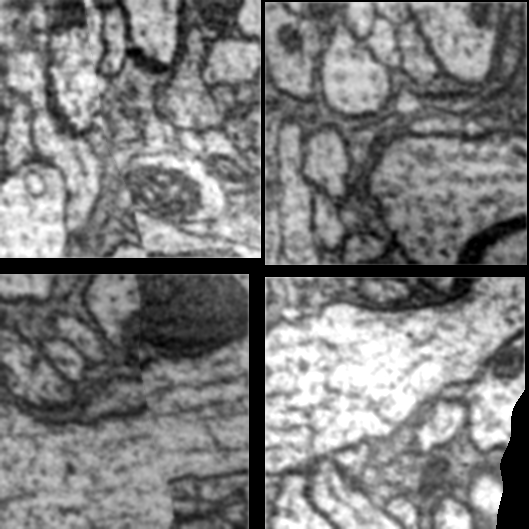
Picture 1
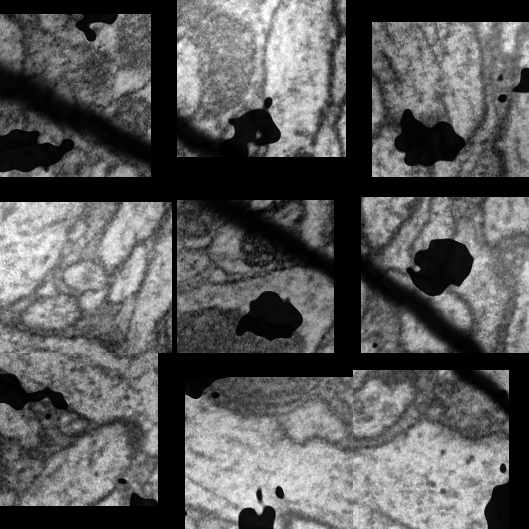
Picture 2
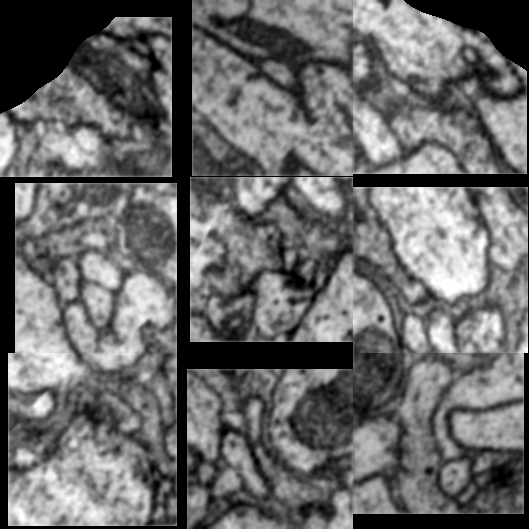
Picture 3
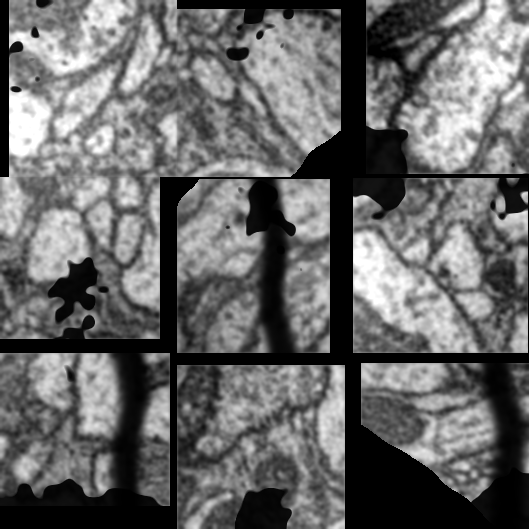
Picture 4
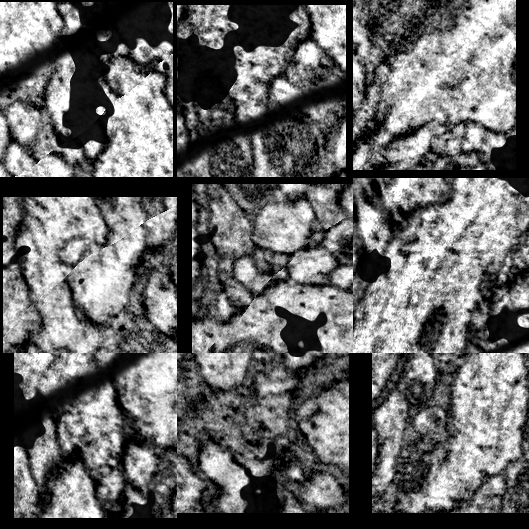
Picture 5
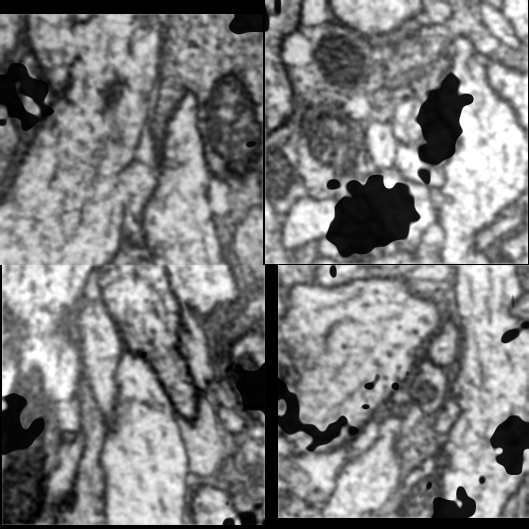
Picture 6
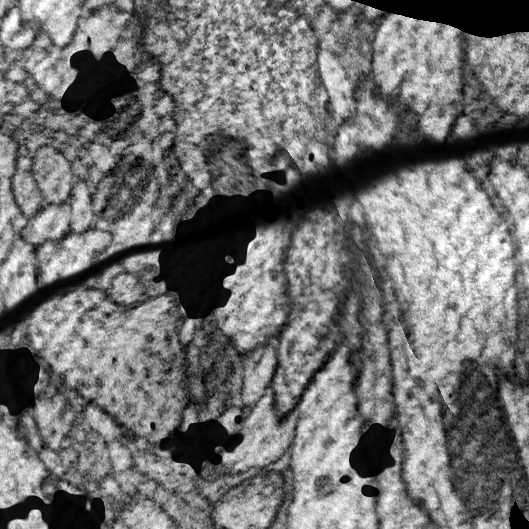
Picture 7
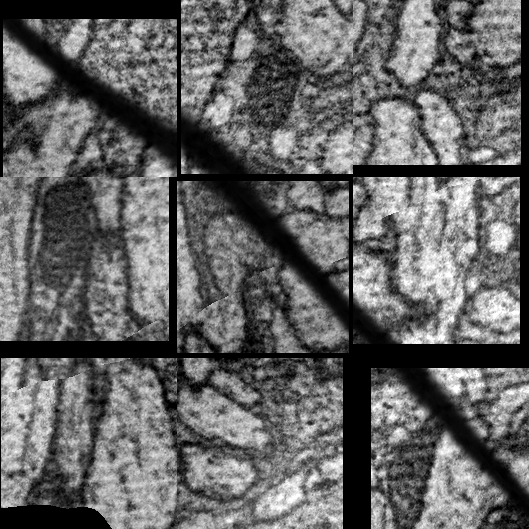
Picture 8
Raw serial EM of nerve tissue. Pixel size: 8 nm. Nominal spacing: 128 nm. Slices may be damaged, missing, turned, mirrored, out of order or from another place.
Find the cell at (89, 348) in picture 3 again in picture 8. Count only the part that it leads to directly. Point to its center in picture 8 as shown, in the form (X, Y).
(359, 148)

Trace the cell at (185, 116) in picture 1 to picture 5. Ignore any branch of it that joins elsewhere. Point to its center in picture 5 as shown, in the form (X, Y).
(230, 229)

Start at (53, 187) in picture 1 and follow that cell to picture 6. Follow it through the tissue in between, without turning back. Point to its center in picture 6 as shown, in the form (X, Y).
(145, 462)

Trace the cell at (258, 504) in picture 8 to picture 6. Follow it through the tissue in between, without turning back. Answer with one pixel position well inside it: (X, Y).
(363, 487)

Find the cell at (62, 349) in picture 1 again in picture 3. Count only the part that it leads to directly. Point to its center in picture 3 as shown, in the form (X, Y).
(442, 328)

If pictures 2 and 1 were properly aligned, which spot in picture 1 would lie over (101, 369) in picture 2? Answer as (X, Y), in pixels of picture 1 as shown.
(326, 391)

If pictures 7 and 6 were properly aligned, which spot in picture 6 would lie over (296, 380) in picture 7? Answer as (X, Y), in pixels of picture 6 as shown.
(186, 415)

